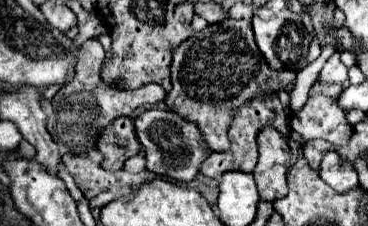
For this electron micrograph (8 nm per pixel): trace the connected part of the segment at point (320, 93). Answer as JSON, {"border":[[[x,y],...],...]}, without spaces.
{"border":[[[316,81],[310,87],[310,99],[292,115],[292,131],[306,139],[326,139],[334,145],[348,145],[352,125],[346,119],[346,109],[338,105],[342,85]]]}

